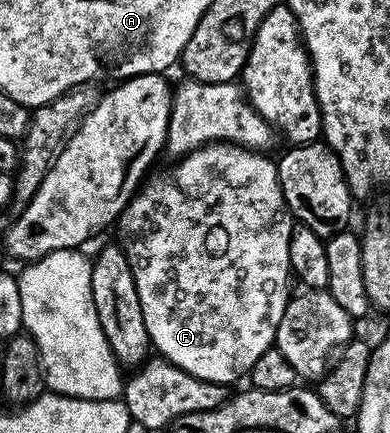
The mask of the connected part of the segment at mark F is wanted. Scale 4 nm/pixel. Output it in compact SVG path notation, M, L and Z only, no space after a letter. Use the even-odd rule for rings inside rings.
M212 141L208 145L202 145L185 157L177 158L173 162L174 166L162 178L150 177L130 198L129 205L123 209L116 222L116 241L121 245L136 279L136 291L140 295L140 307L144 311L144 327L148 327L151 346L173 365L188 371L188 375L227 387L233 386L233 381L238 381L241 377L243 380L249 374L252 363L256 363L256 359L260 359L260 355L264 355L264 351L275 344L277 327L284 316L286 303L292 296L288 243L295 222L282 194L277 164L273 160L269 161L266 156L265 152L246 149L243 145L232 145L228 141Z

